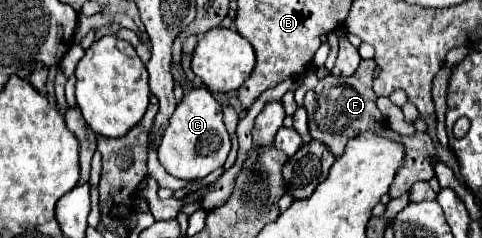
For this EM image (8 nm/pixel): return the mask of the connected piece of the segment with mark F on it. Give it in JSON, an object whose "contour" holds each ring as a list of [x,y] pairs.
{"contour":[[[362,60],[358,70],[348,78],[334,78],[326,76],[318,82],[316,88],[308,90],[304,96],[304,108],[308,108],[308,124],[310,124],[310,136],[314,140],[320,140],[328,144],[328,148],[340,156],[346,142],[362,132],[368,130],[382,130],[386,128],[384,118],[376,106],[376,94],[372,90],[372,72],[376,62],[374,60]]]}

